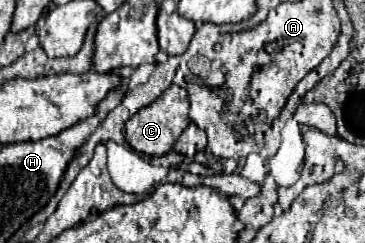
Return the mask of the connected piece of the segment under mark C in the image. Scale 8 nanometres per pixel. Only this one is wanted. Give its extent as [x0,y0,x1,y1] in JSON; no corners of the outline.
[126,84,190,156]

